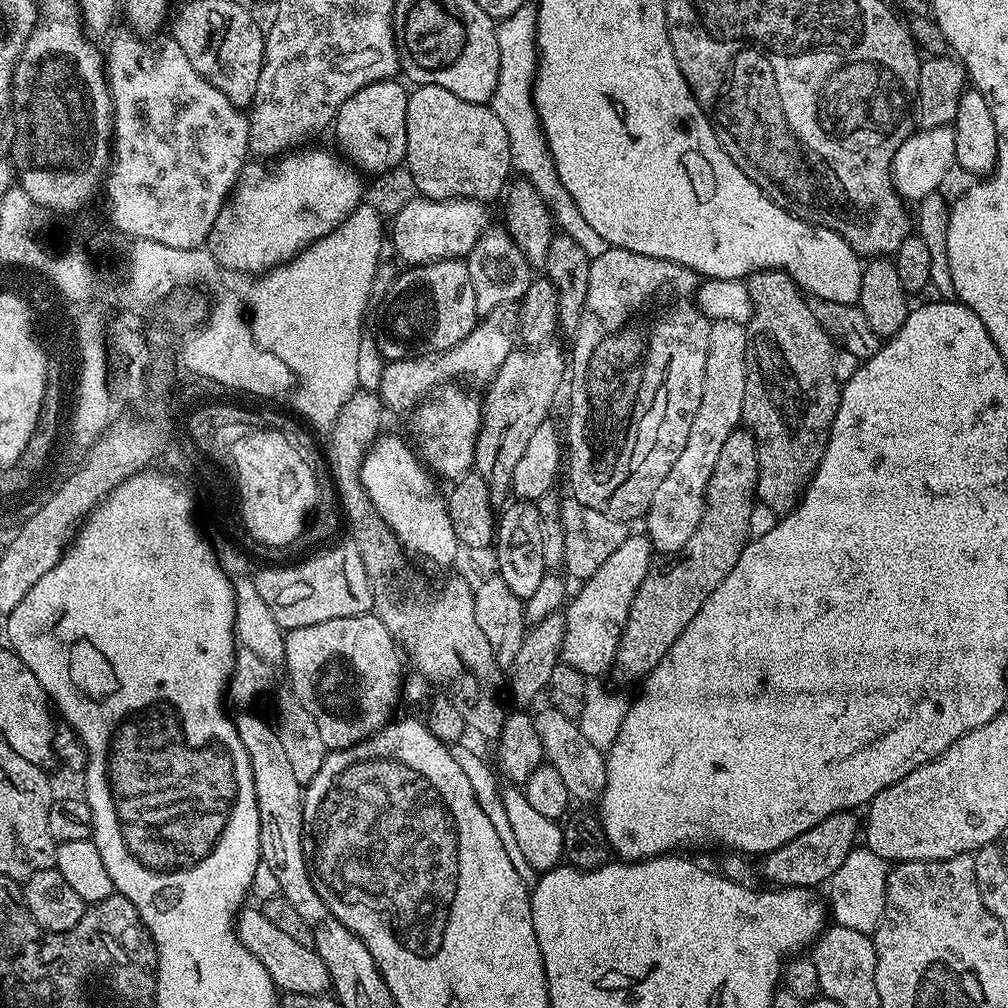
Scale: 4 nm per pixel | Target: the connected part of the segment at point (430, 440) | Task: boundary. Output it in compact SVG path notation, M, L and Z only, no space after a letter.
M460 388L450 389L441 400L427 400L417 403L410 416L412 432L416 435L415 451L437 477L445 476L448 482L455 482L473 467L475 444L481 430L481 401L467 396Z

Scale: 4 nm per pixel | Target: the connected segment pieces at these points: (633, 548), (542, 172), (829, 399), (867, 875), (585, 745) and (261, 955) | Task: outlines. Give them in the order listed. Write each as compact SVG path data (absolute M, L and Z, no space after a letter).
M629 534L626 542L622 542L622 546L618 546L618 550L614 550L614 554L610 554L610 558L606 558L598 570L594 570L592 577L577 587L580 589L576 597L567 601L563 613L566 630L560 658L563 663L574 666L574 670L581 672L585 678L600 676L615 665L618 642L622 638L624 623L628 620L632 599L638 592L638 586L642 586L642 578L653 567L652 556L654 549L647 535Z
M533 3L519 7L514 14L497 23L499 82L492 95L490 107L506 129L513 171L529 180L538 190L548 211L552 213L555 227L563 235L573 238L589 259L592 259L601 256L610 245L587 225L581 211L574 206L573 198L562 186L556 167L553 165L552 156L548 152L547 140L532 101L532 86L535 83L536 67L539 64L539 52L536 49L536 24L537 12Z
M761 268L750 273L746 278L750 302L752 303L752 317L747 322L748 341L746 342L746 398L742 402L742 414L744 415L742 424L751 432L756 443L756 453L758 454L758 478L756 479L756 495L759 503L770 506L777 514L792 511L800 502L804 489L812 480L812 475L816 472L816 467L820 464L820 459L824 453L824 447L828 444L828 432L834 422L834 414L838 412L840 405L841 381L837 380L834 374L834 341L832 337L822 330L818 318L810 314L810 308L802 293L800 285L795 284L785 272L779 268Z
M857 846L852 853L834 870L826 885L826 908L836 924L846 926L850 930L875 933L886 906L886 882L888 881L889 861L874 854L867 846Z
M545 706L540 713L532 716L534 730L538 730L538 742L542 742L542 750L547 764L558 770L562 782L566 786L569 797L573 801L581 800L581 805L599 801L600 795L604 793L606 784L606 756L591 744L582 734L577 721L566 718L562 710Z
M245 906L241 908L240 915L236 918L236 934L239 936L242 946L266 966L270 978L276 983L281 993L306 994L307 996L322 996L331 989L332 978L330 970L326 968L326 962L316 953L315 948L303 945L297 939L290 938L285 931L278 930L261 912L259 907Z

